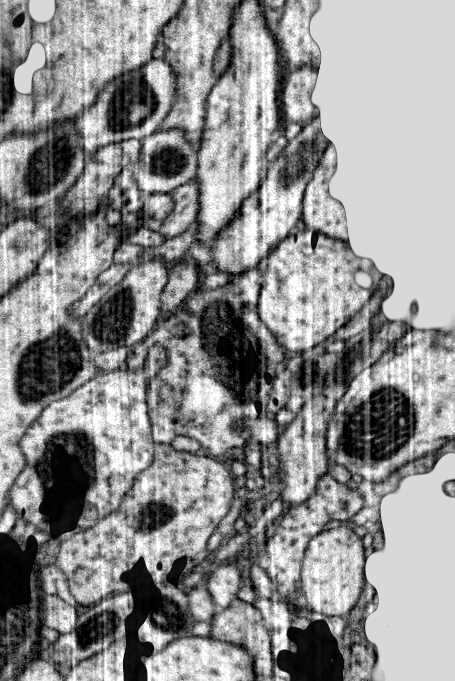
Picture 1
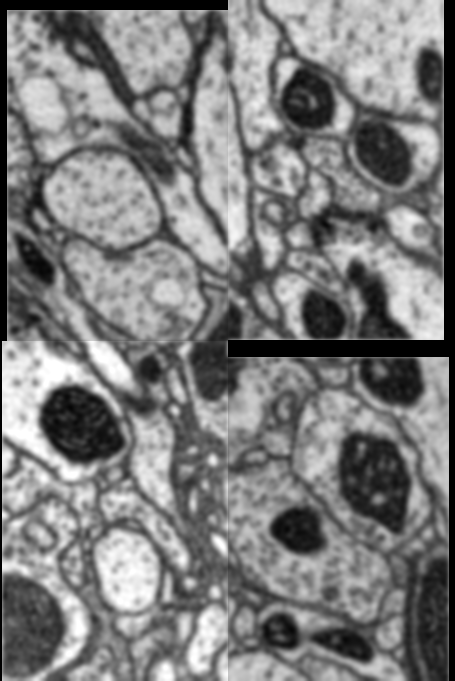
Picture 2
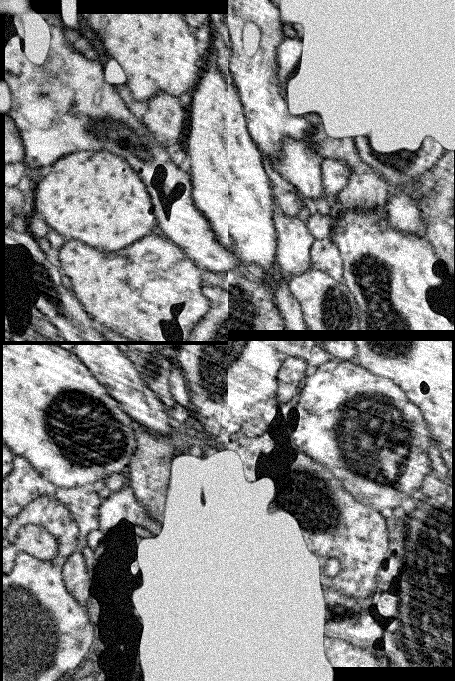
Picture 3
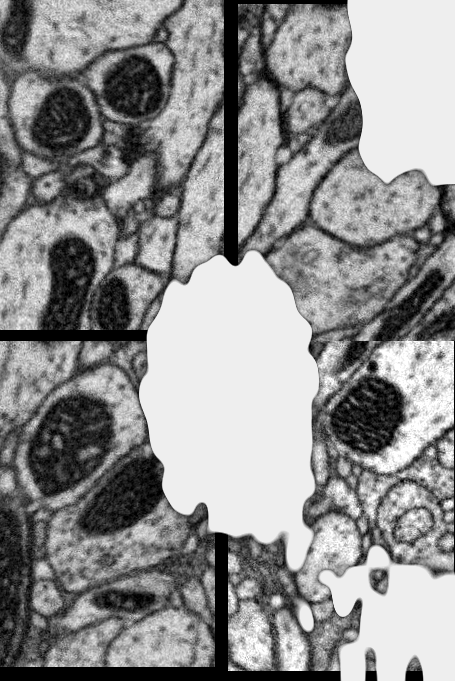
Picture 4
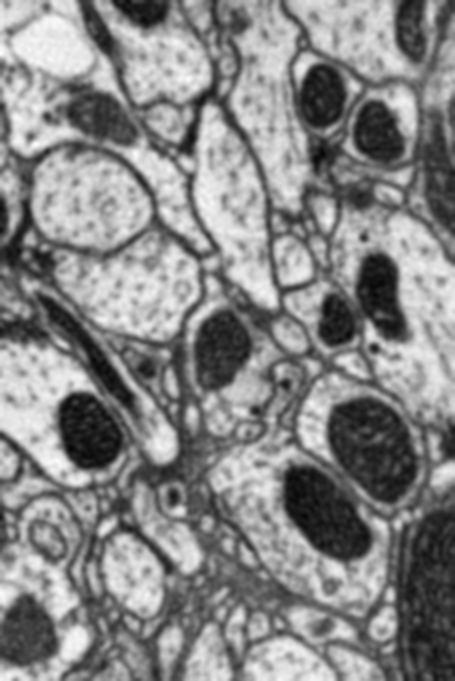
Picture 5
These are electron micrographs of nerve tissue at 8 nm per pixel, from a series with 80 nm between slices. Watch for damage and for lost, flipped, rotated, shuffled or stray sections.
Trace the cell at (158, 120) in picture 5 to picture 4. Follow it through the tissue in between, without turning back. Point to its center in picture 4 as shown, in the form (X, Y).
(308, 109)

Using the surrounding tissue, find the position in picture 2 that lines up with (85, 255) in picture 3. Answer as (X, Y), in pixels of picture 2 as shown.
(90, 254)

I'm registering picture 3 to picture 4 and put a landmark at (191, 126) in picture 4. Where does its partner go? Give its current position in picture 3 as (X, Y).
(261, 122)

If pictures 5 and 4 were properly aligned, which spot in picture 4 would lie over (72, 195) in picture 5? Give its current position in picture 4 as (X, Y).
(394, 190)

